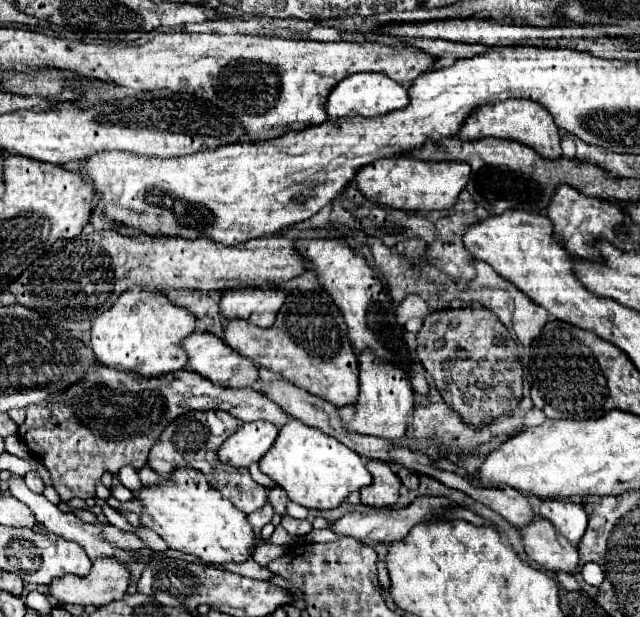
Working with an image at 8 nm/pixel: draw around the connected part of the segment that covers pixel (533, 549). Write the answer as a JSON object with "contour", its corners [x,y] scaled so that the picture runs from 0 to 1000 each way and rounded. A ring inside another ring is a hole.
{"contour":[[[841,840],[834,853],[822,853],[822,859],[813,856],[816,885],[828,908],[850,917],[859,927],[897,927],[903,917],[903,891],[897,882],[891,882],[881,869],[875,869],[863,846],[853,840]]]}

